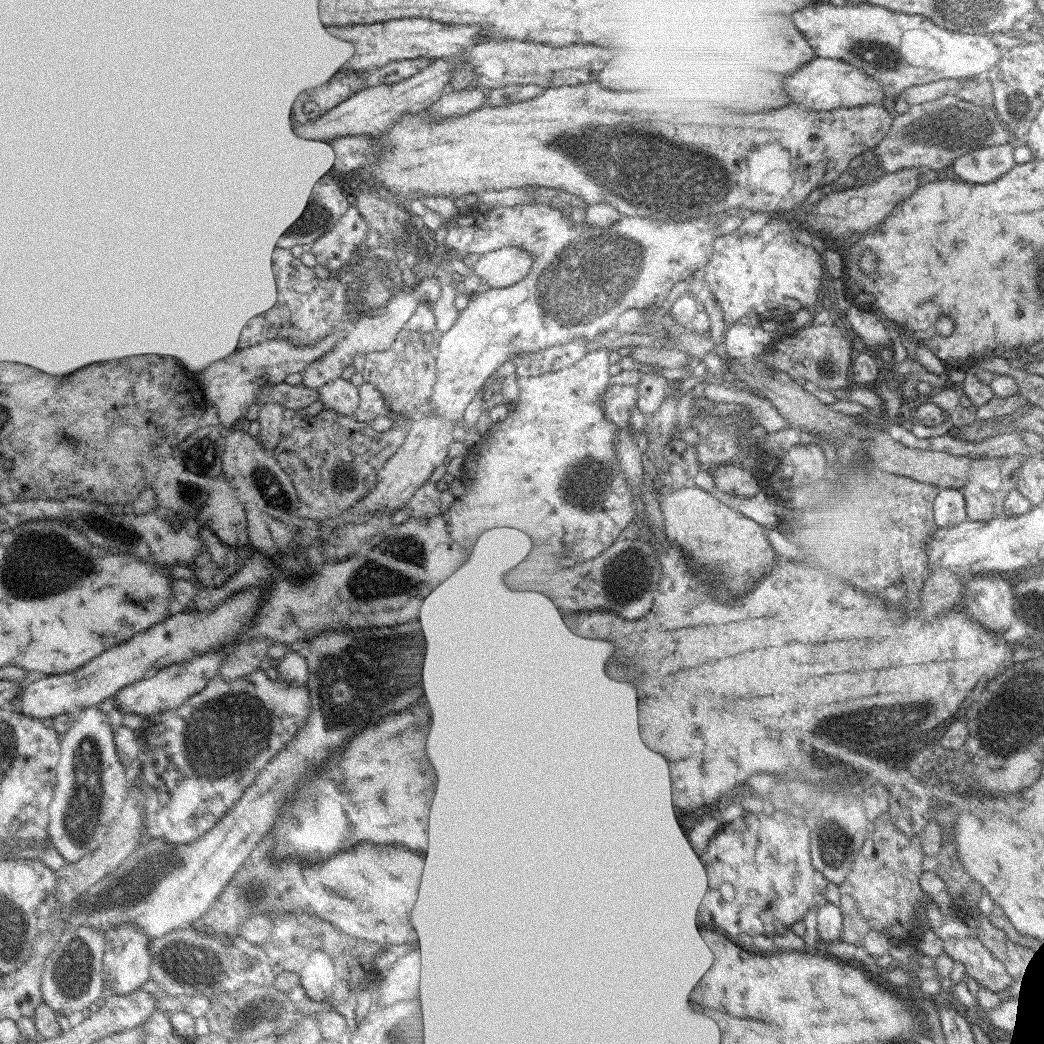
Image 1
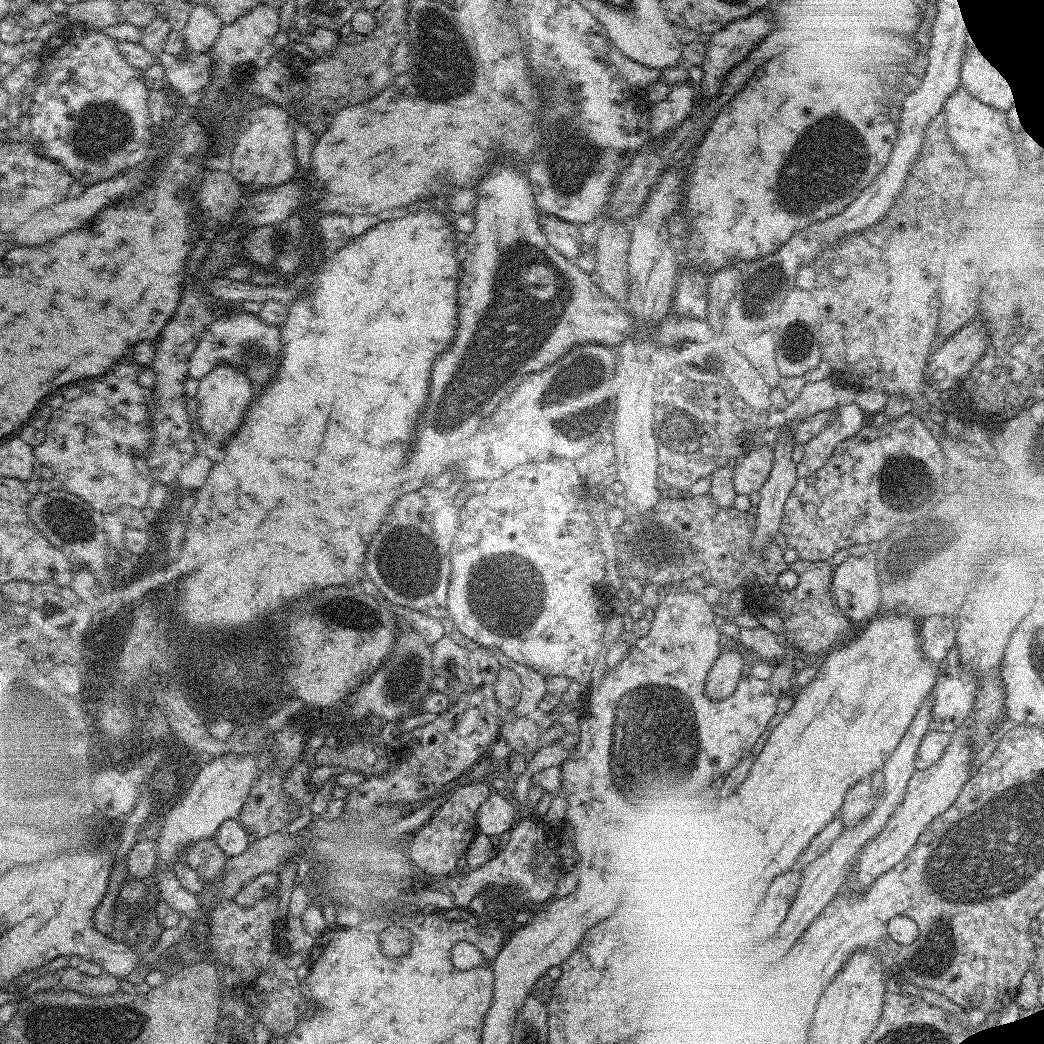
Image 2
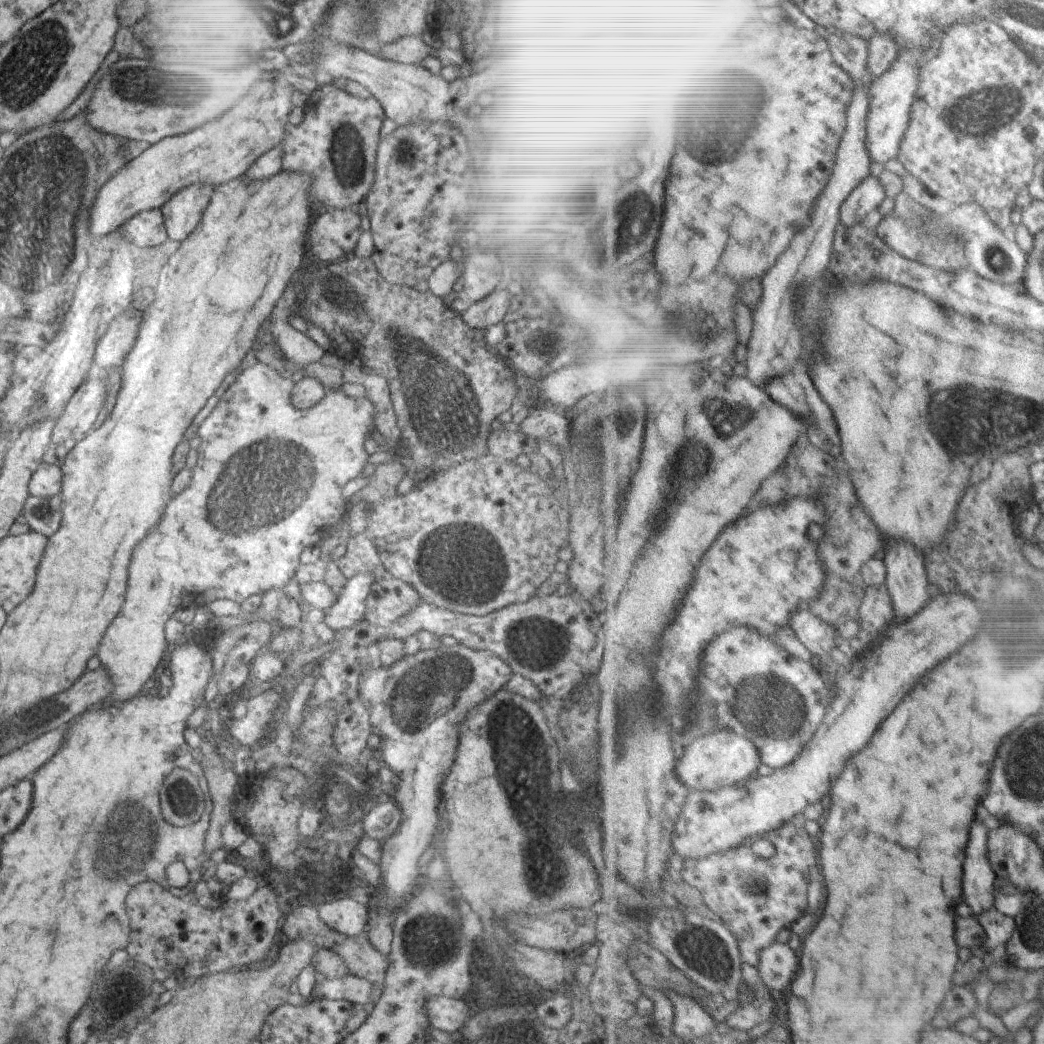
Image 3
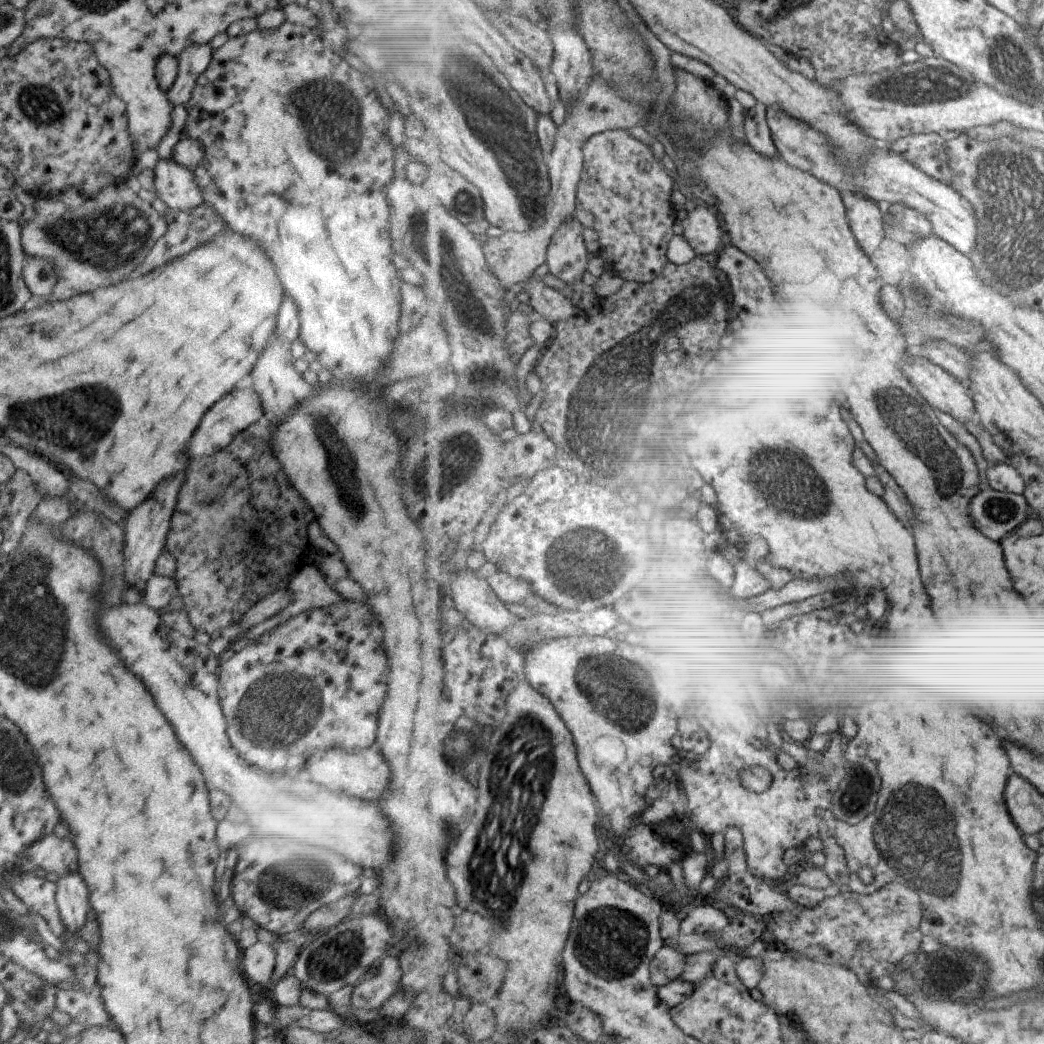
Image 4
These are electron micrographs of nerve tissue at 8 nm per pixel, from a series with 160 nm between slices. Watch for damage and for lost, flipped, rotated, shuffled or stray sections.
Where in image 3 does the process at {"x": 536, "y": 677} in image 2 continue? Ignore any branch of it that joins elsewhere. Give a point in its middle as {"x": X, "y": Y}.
{"x": 347, "y": 608}

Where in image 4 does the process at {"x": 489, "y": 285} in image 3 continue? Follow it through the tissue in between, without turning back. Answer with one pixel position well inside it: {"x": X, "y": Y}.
{"x": 568, "y": 255}

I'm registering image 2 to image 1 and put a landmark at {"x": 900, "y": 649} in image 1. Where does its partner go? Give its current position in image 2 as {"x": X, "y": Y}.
{"x": 166, "y": 703}

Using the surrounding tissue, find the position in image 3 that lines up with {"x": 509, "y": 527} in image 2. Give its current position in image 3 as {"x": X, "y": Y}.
{"x": 522, "y": 536}

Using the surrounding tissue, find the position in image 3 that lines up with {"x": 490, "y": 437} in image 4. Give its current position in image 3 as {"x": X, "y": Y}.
{"x": 553, "y": 437}

